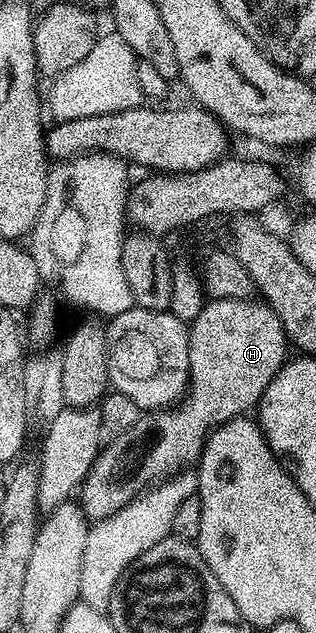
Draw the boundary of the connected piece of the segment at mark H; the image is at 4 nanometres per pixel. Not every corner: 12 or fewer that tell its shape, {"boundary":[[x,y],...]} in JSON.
{"boundary":[[257,298],[210,299],[188,330],[188,391],[97,453],[90,521],[196,465],[287,359]]}

